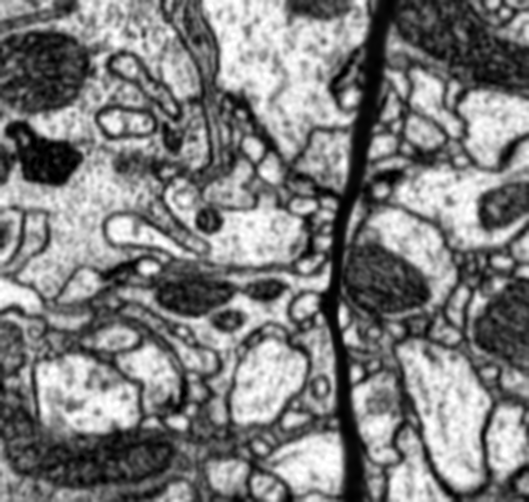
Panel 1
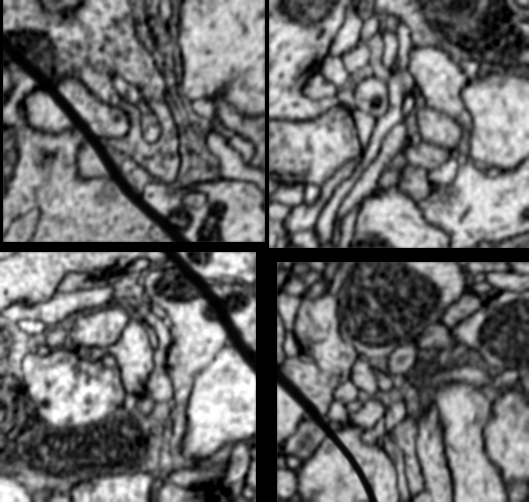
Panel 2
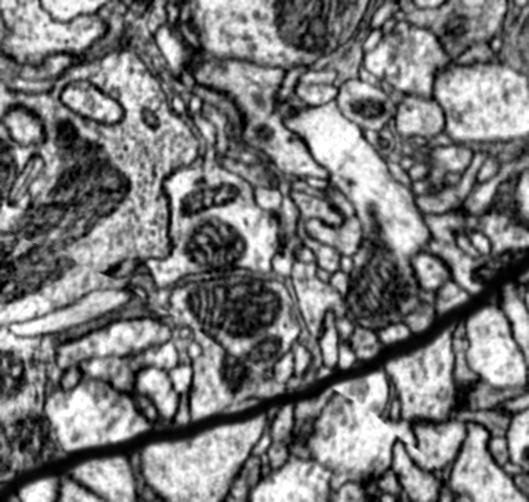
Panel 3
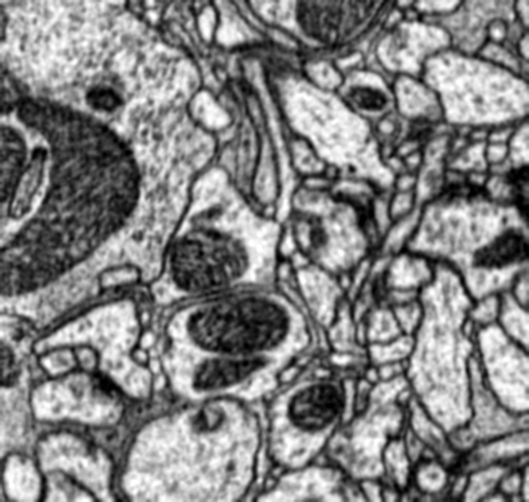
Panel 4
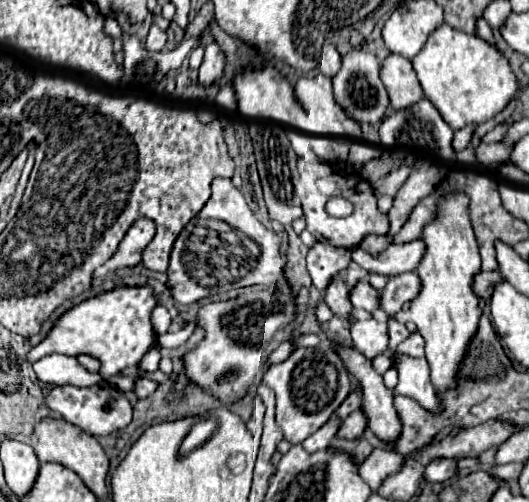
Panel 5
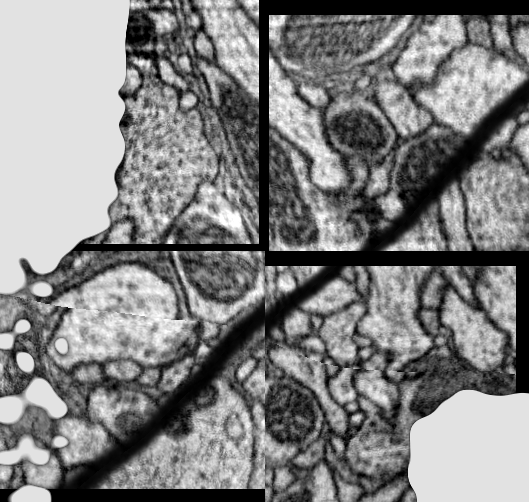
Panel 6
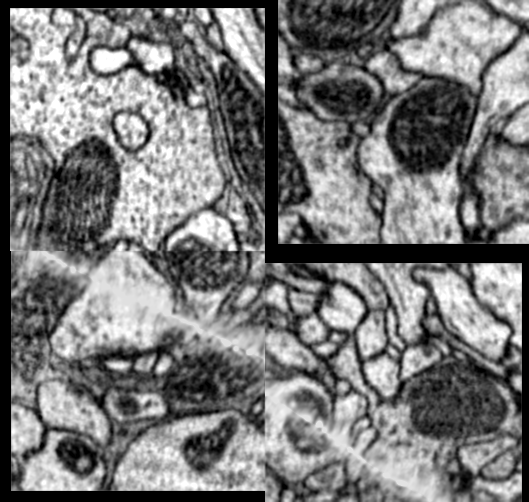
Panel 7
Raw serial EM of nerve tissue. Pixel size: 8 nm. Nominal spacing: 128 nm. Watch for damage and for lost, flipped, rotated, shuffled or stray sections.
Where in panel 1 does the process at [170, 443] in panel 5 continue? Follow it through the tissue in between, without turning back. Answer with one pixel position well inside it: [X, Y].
[270, 375]

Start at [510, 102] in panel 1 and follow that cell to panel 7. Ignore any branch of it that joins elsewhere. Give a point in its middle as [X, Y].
[461, 40]

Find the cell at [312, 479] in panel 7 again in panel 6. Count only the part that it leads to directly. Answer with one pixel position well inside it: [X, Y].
[307, 460]

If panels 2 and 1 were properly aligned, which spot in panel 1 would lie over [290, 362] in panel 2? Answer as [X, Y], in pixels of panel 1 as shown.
[312, 330]

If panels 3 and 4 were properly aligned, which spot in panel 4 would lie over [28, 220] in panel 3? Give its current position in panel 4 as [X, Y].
[35, 224]

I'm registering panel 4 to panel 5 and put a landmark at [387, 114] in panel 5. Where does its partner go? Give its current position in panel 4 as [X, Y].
[385, 113]

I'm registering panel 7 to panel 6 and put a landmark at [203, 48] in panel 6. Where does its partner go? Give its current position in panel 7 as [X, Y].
[217, 49]

